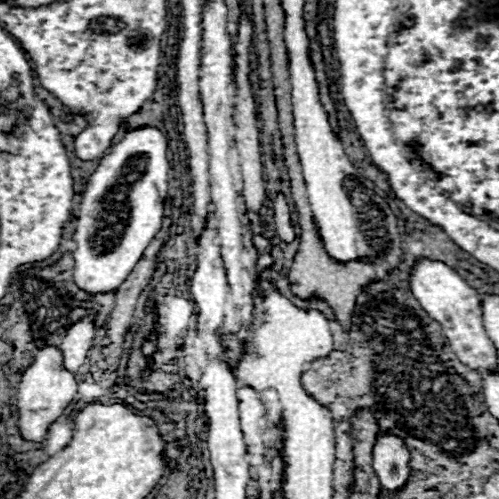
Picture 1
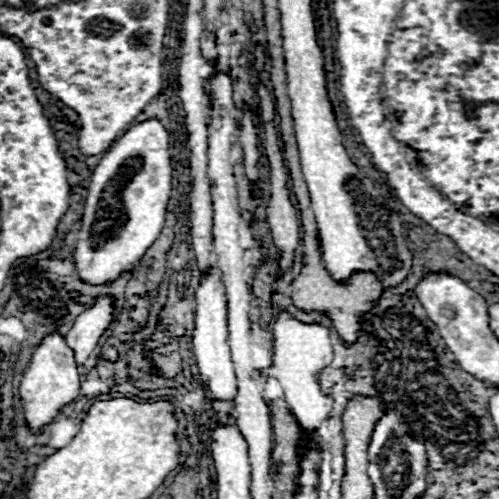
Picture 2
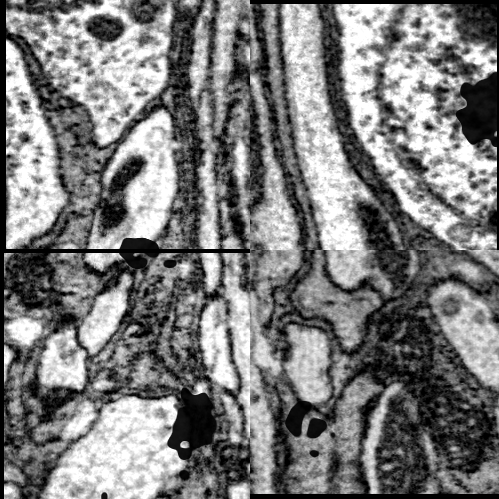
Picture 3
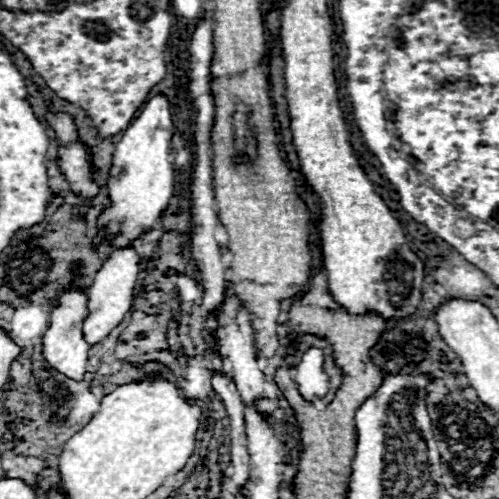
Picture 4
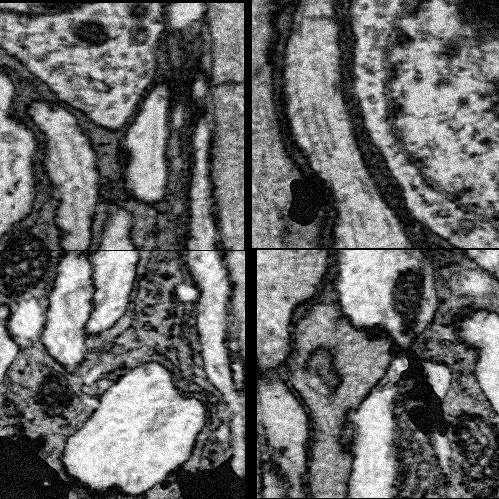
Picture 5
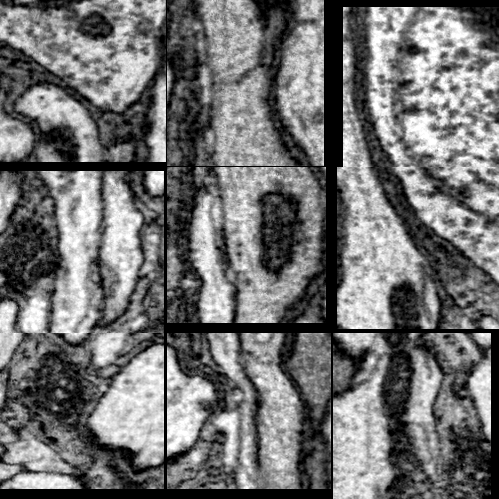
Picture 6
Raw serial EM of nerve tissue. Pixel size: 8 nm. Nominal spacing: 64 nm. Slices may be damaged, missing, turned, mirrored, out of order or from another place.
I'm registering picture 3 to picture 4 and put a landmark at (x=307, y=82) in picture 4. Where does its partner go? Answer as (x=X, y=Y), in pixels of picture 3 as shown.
(x=305, y=86)

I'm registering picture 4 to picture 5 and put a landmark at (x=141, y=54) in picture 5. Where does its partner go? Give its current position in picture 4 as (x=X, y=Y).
(x=147, y=51)

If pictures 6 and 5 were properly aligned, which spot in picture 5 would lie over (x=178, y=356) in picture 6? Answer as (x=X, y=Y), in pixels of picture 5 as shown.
(x=175, y=367)

